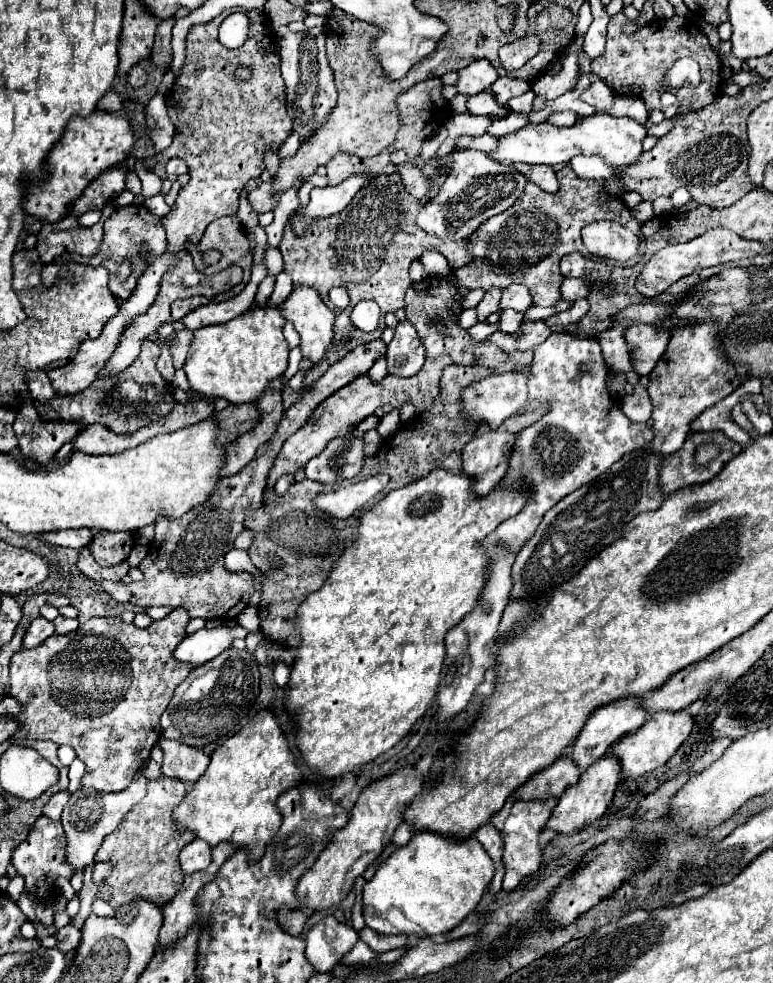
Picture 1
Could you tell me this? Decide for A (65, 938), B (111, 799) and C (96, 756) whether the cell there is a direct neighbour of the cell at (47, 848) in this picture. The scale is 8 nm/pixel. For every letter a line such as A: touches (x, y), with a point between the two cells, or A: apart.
A: apart
B: touches (65, 846)
C: apart

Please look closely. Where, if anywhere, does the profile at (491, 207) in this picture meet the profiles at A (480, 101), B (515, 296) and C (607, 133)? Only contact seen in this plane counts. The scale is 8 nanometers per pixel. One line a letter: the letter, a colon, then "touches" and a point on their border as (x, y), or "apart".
A: apart
B: apart
C: touches (498, 161)

